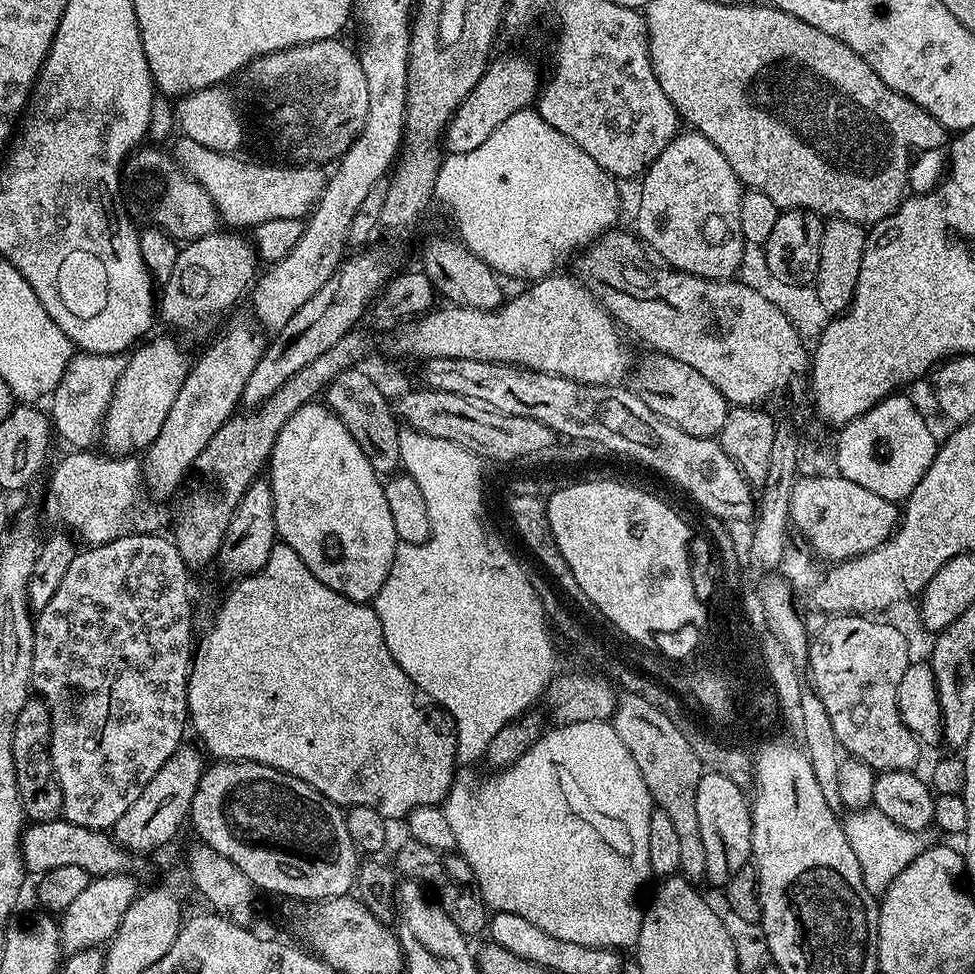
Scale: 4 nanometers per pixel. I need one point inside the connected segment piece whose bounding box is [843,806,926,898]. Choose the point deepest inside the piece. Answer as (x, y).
(883, 849)

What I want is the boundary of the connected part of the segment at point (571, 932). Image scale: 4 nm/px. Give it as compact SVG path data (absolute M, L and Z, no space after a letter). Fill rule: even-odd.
M591 720L590 722L574 722L552 726L543 736L508 767L499 769L489 780L479 784L472 770L457 775L452 781L448 796L442 801L446 814L446 822L450 822L450 830L454 830L456 839L455 851L467 862L472 871L472 879L485 905L492 912L509 912L522 914L534 926L546 930L546 934L554 934L554 938L563 938L566 942L578 942L578 946L594 946L595 948L631 949L640 933L642 919L641 905L636 905L636 895L640 887L652 876L650 866L650 814L654 811L652 796L648 793L646 782L642 782L642 774L638 774L638 766L634 766L634 758L630 758L630 750L622 746L622 738L612 729L607 720Z

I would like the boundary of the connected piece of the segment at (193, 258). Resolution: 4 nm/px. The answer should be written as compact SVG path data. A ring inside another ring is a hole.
M217 230L209 236L187 241L180 248L174 271L163 284L158 296L158 316L172 328L196 328L204 324L208 316L216 316L245 299L257 275L256 249L247 235L236 230Z

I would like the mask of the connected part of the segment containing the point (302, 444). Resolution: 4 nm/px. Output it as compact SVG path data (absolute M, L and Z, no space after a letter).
M313 402L299 408L285 422L266 461L266 479L274 494L274 522L276 535L330 590L359 604L374 601L378 590L390 574L396 553L396 531L381 477L370 466L366 454L350 438L350 430L332 413L324 402Z

